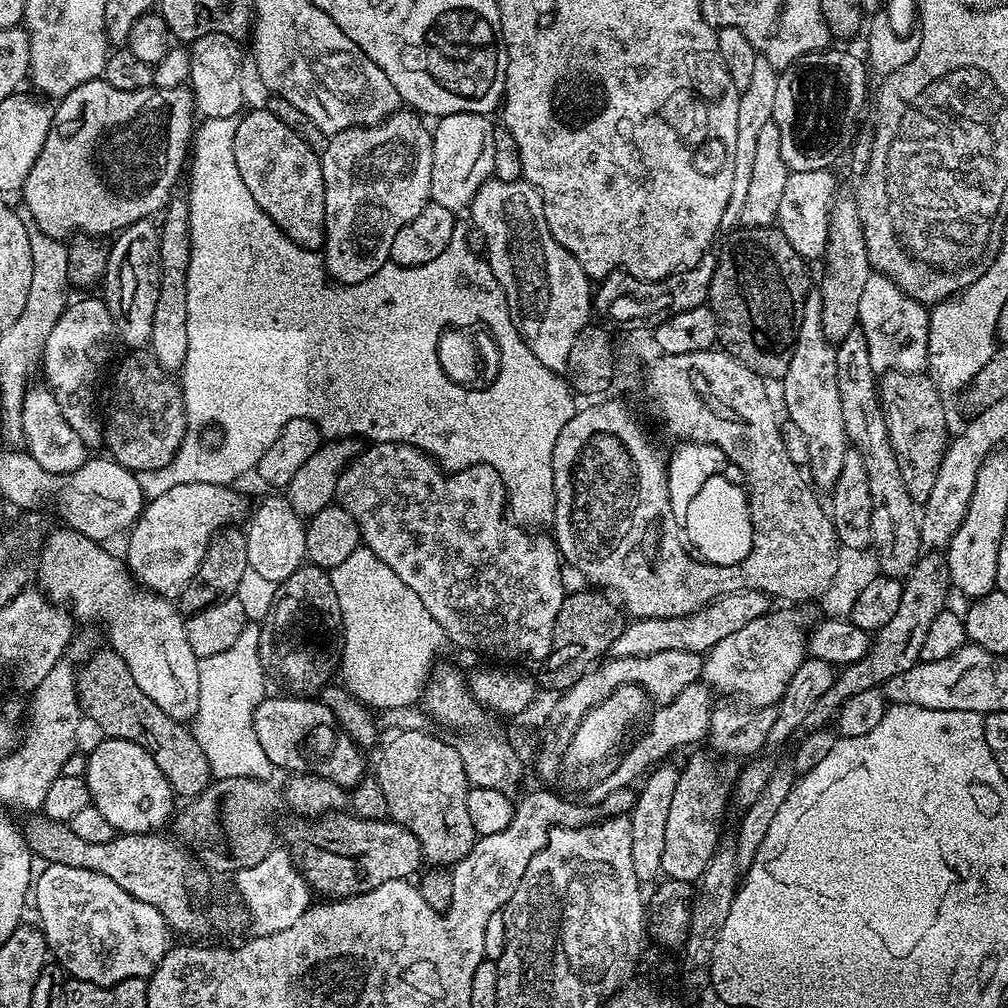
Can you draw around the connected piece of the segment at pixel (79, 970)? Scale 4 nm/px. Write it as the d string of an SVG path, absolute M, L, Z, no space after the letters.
M117 891L114 899L124 907L116 917L96 914L91 917L93 920L72 920L67 924L58 909L49 910L49 920L42 924L44 938L69 977L109 988L126 978L151 977L162 962L170 947L170 927L164 915L125 892Z

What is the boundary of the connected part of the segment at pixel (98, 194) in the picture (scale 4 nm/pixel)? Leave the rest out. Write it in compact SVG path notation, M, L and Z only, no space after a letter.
M101 78L70 90L55 105L46 142L42 142L42 150L34 158L34 166L30 166L30 174L26 174L22 197L32 215L31 223L50 238L64 242L73 234L105 238L110 232L116 234L134 222L155 217L173 195L172 187L180 171L185 171L194 140L192 116L196 115L188 86L118 90Z

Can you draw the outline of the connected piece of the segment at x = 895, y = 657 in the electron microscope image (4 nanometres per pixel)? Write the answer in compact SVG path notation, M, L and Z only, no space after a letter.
M930 550L921 555L912 568L912 573L905 579L902 599L898 602L897 613L886 626L875 633L868 653L858 663L845 665L836 675L835 680L824 695L814 704L812 710L803 718L801 731L816 732L829 727L836 713L848 698L872 688L881 687L897 674L905 673L918 664L921 659L923 640L938 614L947 609L948 594L951 594L951 580L947 557L938 550Z

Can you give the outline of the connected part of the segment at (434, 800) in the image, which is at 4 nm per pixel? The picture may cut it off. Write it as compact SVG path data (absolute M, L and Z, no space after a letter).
M400 730L393 736L396 737L381 750L380 761L374 769L378 786L382 786L382 794L386 794L388 815L416 835L424 850L424 860L429 865L436 866L441 863L439 860L445 860L445 865L455 866L478 839L474 823L470 822L470 810L466 807L470 785L460 749L455 743L447 744L446 741L431 736L428 730Z

